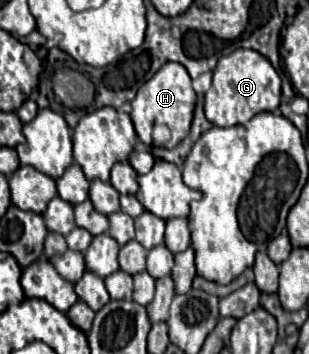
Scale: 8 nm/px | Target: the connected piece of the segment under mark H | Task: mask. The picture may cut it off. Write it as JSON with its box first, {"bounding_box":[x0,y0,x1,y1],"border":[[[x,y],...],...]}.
{"bounding_box":[131,62,195,148],"border":[[[167,62],[151,80],[147,80],[139,90],[137,96],[131,102],[131,120],[135,126],[135,132],[139,140],[145,146],[151,146],[151,130],[155,124],[165,124],[171,130],[171,140],[165,144],[165,148],[175,148],[187,134],[189,134],[193,120],[193,108],[195,108],[195,90],[192,79],[187,70],[177,62]]]}

